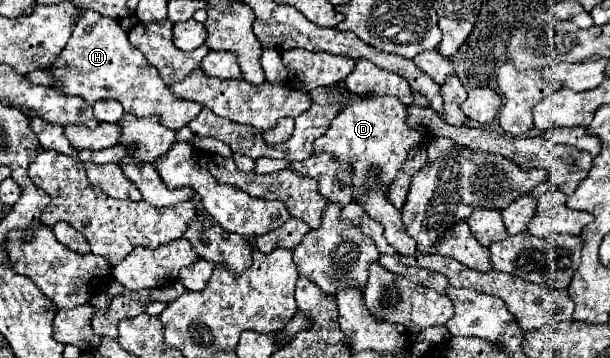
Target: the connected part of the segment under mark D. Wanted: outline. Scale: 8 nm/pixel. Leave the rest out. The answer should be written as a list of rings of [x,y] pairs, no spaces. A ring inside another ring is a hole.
[[[369,96],[361,102],[347,106],[339,112],[329,130],[315,140],[313,154],[327,152],[337,162],[345,162],[353,168],[353,200],[361,204],[361,208],[369,214],[369,218],[381,222],[385,226],[387,242],[397,250],[397,254],[411,256],[417,252],[413,238],[407,234],[405,224],[401,220],[401,212],[389,202],[389,186],[397,178],[405,158],[411,150],[423,144],[423,136],[405,124],[407,108],[389,96]]]

